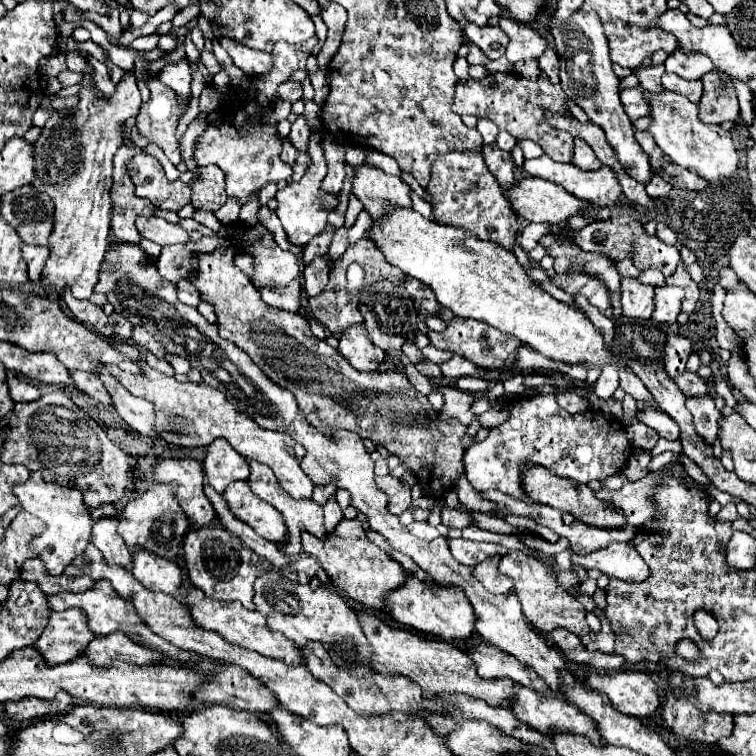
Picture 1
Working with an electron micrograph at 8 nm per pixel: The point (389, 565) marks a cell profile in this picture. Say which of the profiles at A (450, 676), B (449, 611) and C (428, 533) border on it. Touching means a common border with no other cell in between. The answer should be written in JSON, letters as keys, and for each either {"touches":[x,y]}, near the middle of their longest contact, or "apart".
{"A":{"touches":[366,609]},"B":{"touches":[394,589]},"C":"apart"}

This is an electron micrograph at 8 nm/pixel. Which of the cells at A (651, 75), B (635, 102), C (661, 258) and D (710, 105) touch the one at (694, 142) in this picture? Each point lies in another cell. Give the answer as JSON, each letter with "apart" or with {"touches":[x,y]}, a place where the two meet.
{"A":{"touches":[656,92]},"B":{"touches":[650,103]},"C":"apart","D":{"touches":[703,120]}}

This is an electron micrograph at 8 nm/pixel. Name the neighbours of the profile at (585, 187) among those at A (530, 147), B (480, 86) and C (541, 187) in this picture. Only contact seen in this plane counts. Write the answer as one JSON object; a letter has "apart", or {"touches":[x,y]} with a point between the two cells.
{"A":{"touches":[534,158]},"B":{"touches":[555,160]},"C":{"touches":[563,189]}}

